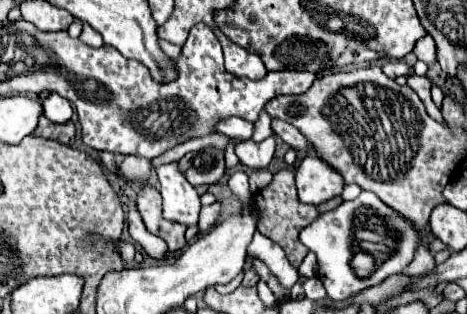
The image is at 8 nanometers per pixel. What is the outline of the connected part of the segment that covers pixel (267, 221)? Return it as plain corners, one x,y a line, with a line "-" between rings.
281,169
281,173
273,175
273,181
267,187
253,193
253,205
259,211
257,229
269,239
273,239
277,245
281,245
283,251
287,253
289,263
297,269
305,259
305,255
309,253
309,249
299,241
299,231
319,217
319,207
299,201
295,187
295,173
291,169

